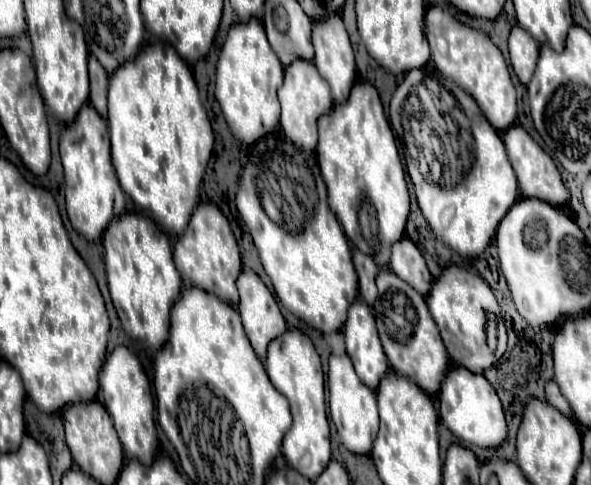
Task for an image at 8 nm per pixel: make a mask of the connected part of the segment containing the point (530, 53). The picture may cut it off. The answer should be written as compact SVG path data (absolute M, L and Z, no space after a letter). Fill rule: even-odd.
M520 27L512 29L508 47L510 47L510 65L512 65L518 81L522 85L526 85L534 73L540 47L536 47L536 43L532 43L532 39L528 39L528 35L524 35L524 31L520 31Z

